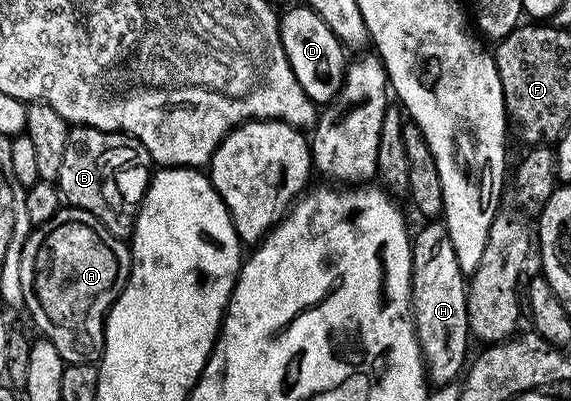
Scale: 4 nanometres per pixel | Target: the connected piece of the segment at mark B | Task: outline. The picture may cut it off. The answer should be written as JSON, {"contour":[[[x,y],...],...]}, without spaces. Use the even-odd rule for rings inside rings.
{"contour":[[[72,127],[68,131],[66,155],[58,178],[61,198],[71,208],[85,209],[121,239],[131,238],[136,212],[144,202],[144,192],[152,179],[153,159],[136,137],[127,133],[107,133],[101,129]]]}

